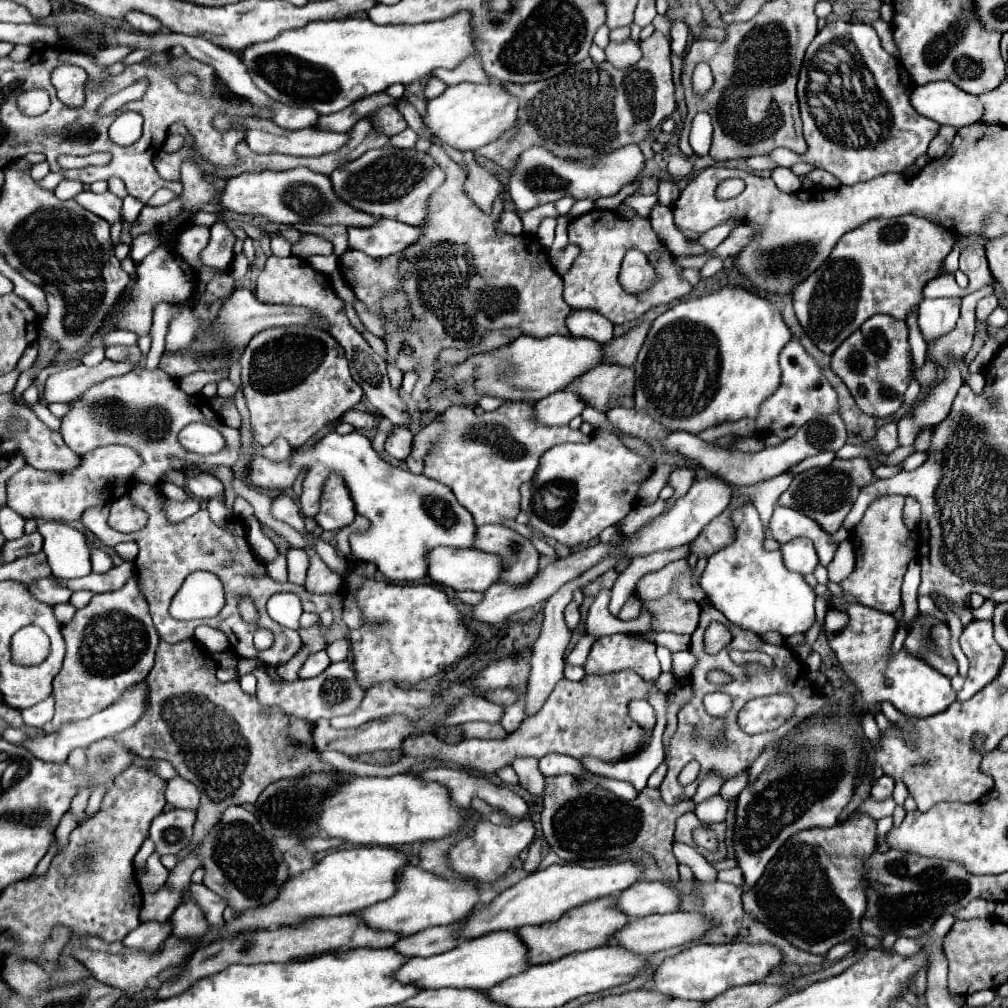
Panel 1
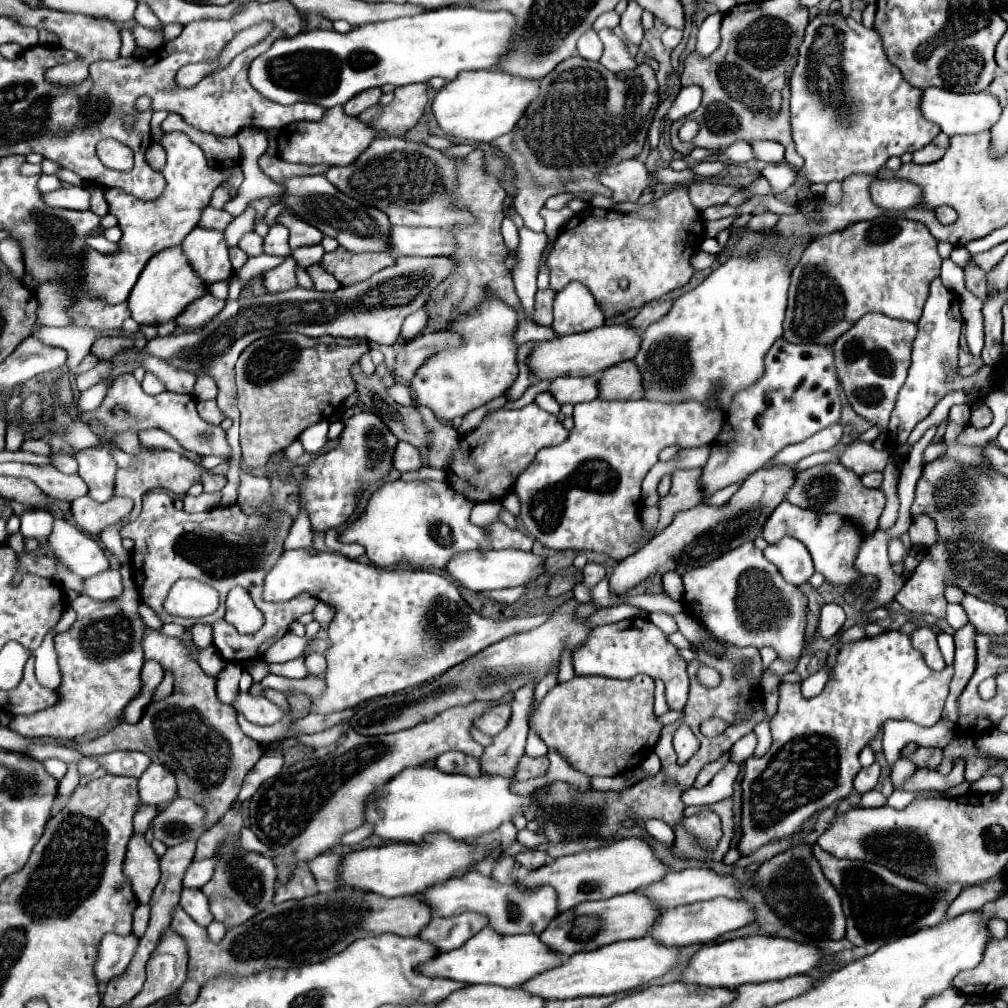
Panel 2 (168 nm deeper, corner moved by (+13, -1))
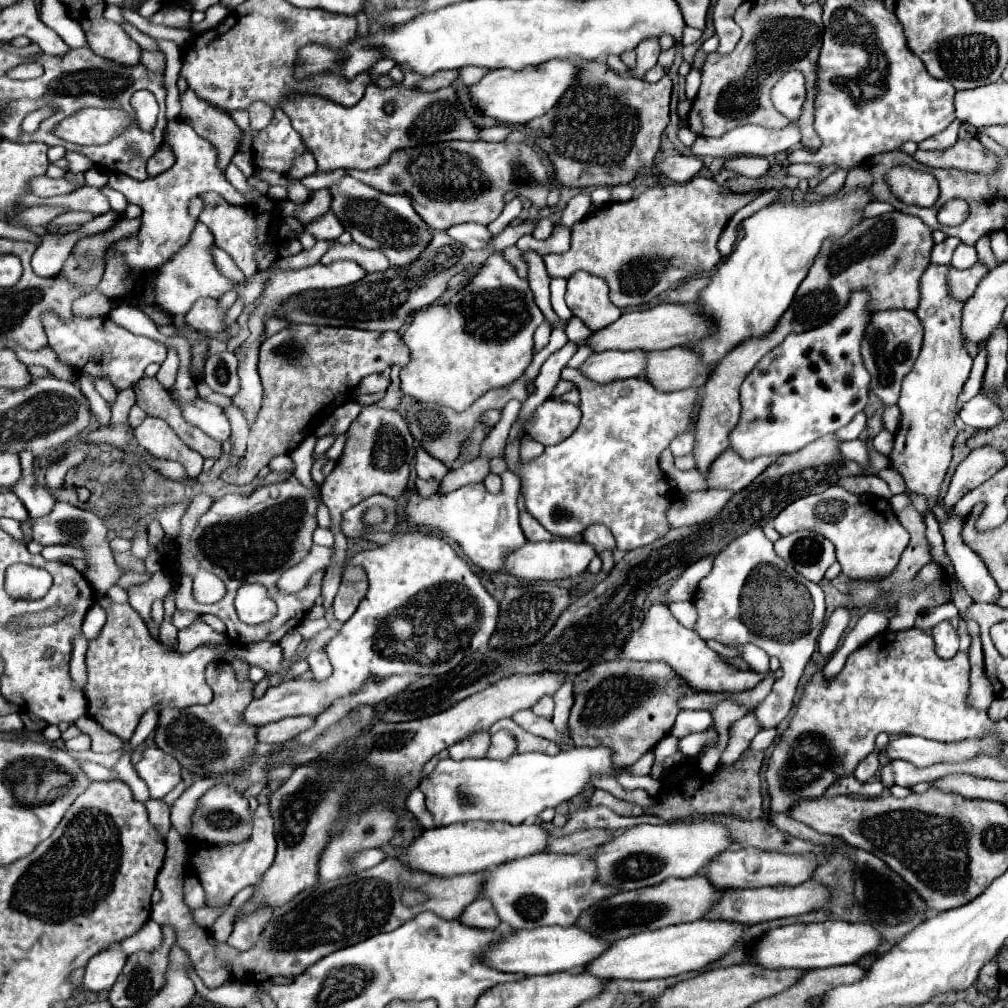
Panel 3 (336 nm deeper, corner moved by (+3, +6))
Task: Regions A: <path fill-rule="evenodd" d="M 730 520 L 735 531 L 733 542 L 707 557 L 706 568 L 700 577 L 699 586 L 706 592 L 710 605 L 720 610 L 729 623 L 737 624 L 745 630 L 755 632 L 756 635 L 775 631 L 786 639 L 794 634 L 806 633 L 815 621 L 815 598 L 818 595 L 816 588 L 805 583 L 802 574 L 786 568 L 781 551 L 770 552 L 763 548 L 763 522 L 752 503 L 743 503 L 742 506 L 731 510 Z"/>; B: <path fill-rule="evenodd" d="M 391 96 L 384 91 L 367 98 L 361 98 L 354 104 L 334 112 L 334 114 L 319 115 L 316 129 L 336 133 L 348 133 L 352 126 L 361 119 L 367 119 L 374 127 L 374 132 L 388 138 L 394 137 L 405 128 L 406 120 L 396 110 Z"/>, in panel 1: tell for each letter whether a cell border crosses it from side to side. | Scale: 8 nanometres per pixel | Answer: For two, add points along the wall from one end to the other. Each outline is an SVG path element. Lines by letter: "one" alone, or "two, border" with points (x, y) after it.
A: one
B: two, border (392, 105), (382, 105), (369, 113), (365, 118)

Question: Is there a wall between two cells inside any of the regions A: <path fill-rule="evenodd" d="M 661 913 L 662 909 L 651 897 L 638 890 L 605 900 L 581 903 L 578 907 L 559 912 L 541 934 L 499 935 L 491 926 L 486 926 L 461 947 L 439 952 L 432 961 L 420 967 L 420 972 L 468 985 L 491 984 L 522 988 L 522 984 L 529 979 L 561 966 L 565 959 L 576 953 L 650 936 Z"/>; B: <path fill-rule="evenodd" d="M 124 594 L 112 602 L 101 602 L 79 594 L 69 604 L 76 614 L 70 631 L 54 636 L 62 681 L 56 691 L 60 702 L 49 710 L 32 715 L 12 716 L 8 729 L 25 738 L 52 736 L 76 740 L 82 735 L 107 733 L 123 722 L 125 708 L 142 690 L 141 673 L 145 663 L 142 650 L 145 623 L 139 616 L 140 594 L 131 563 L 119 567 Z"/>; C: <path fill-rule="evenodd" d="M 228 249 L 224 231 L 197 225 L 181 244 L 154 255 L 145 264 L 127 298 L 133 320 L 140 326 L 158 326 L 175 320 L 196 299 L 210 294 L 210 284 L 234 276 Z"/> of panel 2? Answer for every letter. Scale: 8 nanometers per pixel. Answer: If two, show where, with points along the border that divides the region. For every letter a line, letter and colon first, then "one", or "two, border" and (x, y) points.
A: two, border (539, 934), (538, 936), (544, 942), (560, 952), (565, 958)
B: one
C: two, border (181, 243), (182, 251), (188, 258), (192, 268), (210, 283)

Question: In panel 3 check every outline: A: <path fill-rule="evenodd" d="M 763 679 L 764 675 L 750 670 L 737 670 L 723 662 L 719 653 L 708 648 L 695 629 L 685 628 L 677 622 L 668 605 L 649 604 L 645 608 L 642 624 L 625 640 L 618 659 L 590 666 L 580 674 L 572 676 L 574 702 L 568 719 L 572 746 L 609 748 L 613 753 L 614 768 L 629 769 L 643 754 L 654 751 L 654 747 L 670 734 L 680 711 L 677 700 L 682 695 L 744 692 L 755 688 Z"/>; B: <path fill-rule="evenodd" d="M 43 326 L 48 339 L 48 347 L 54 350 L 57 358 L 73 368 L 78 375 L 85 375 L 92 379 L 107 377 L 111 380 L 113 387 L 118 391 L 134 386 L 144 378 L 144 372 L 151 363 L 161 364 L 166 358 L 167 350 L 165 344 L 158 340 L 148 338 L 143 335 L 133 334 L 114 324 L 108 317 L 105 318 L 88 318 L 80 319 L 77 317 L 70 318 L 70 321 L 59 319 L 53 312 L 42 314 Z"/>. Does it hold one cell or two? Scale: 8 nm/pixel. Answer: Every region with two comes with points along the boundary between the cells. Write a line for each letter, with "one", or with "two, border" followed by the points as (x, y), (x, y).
A: two, border (618, 659), (664, 661), (696, 693)
B: one

